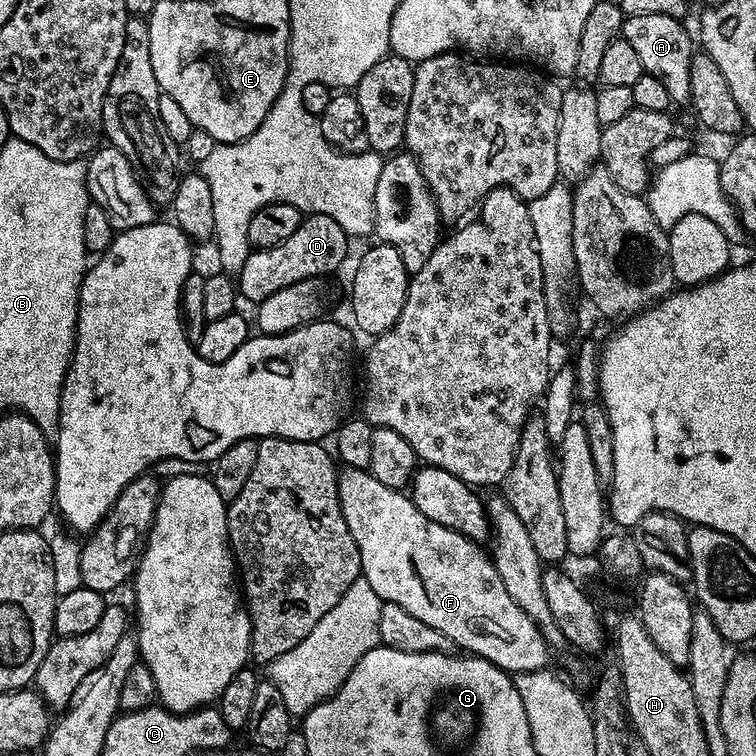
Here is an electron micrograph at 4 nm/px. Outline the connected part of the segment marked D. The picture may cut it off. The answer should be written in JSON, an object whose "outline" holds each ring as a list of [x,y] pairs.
{"outline":[[[326,214],[305,215],[298,230],[294,230],[294,234],[286,238],[286,242],[249,251],[246,262],[238,273],[239,295],[243,299],[245,296],[246,299],[252,300],[251,302],[259,302],[270,298],[270,294],[276,293],[277,290],[294,286],[294,282],[302,282],[315,276],[327,277],[327,272],[334,271],[347,258],[348,244],[350,237],[342,230],[342,226],[338,226],[338,222],[334,222],[334,218]]]}

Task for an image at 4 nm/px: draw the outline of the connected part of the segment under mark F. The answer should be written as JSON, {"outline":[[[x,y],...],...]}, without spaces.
{"outline":[[[341,467],[336,485],[346,526],[358,546],[362,578],[374,586],[374,594],[378,594],[381,601],[402,606],[402,610],[450,638],[457,649],[488,660],[509,674],[539,672],[549,667],[550,649],[538,626],[530,620],[530,614],[510,598],[506,586],[502,586],[502,578],[498,578],[491,555],[485,549],[483,552],[477,541],[467,540],[462,534],[426,518],[426,514],[414,506],[411,495],[399,488],[382,486],[382,482],[365,469]]]}

